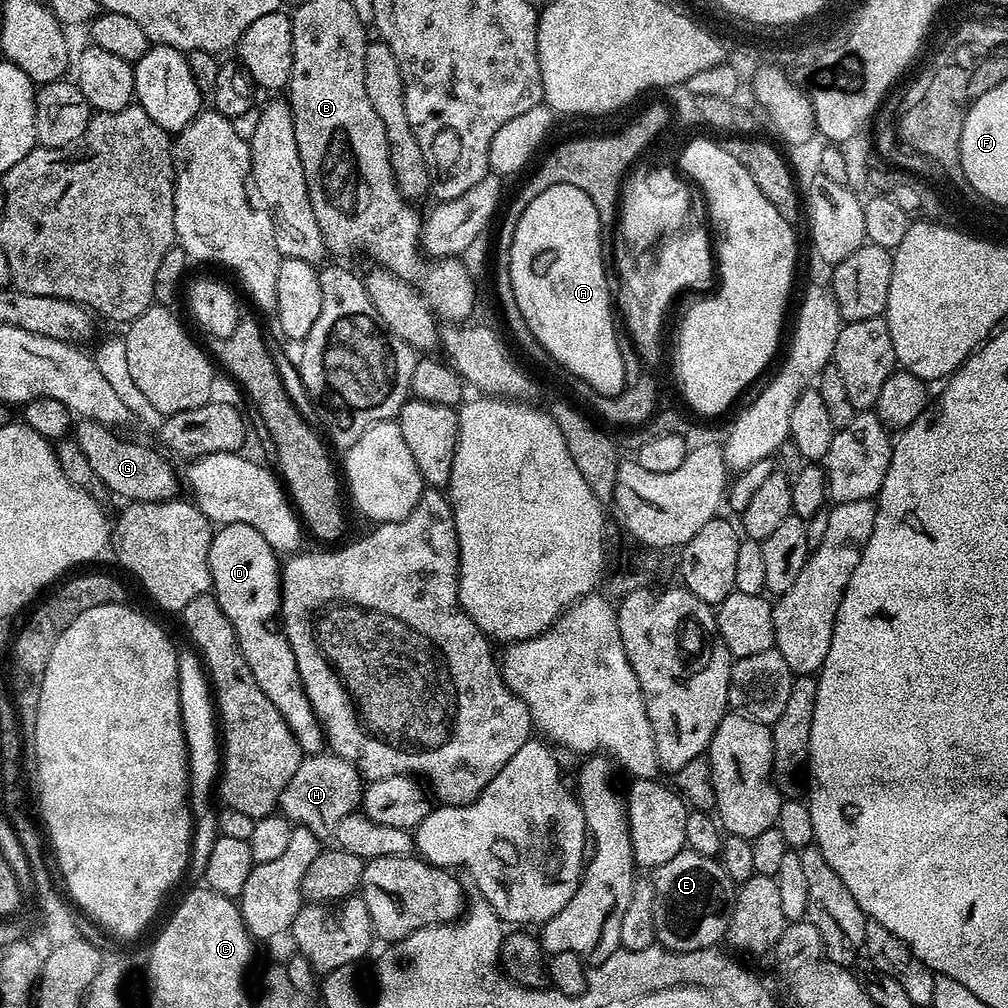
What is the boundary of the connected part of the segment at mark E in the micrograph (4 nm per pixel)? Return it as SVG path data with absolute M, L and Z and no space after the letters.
M691 850L674 854L670 862L650 876L654 886L656 944L672 952L715 948L727 937L730 918L736 909L737 885L726 874L719 859Z

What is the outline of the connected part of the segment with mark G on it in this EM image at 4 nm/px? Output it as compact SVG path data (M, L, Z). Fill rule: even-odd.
M77 419L74 424L76 444L82 446L82 454L86 454L90 470L98 474L105 489L121 496L121 501L124 502L162 502L177 499L182 492L182 480L178 472L172 469L173 461L163 451L155 452L155 447L136 444L135 439L120 440L118 433L119 431L93 420Z

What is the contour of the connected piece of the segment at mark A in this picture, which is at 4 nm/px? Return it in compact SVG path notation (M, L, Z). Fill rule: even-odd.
M556 185L543 190L542 194L538 194L538 198L525 203L522 218L518 218L518 226L512 235L512 245L508 253L510 254L510 286L514 286L514 302L518 310L522 310L522 318L526 318L526 326L530 326L530 334L534 334L534 338L545 348L552 360L561 365L568 376L577 376L584 382L588 382L600 395L616 396L623 391L625 383L622 370L622 341L616 337L616 324L612 321L614 296L606 286L606 270L604 269L606 257L602 254L599 218L590 198L582 190L578 190L577 186Z

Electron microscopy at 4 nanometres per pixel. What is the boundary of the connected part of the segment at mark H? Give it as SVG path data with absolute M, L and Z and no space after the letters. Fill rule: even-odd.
M308 754L301 759L294 778L282 790L279 811L301 828L308 828L316 836L324 838L335 833L338 822L346 814L357 811L362 804L362 777L351 762L331 754Z

